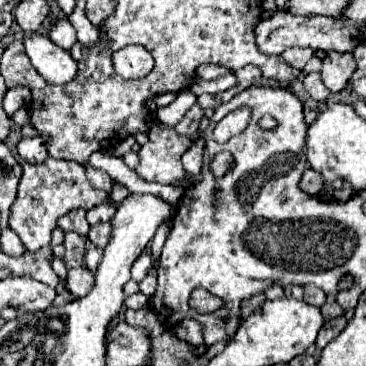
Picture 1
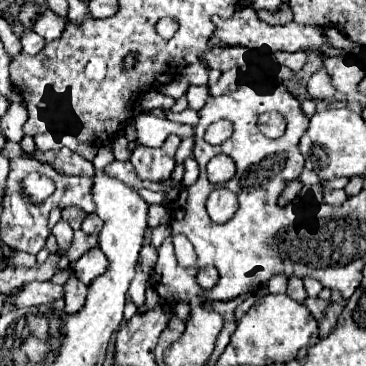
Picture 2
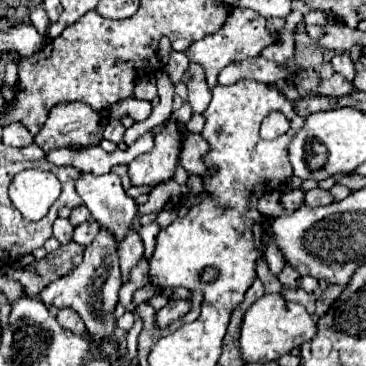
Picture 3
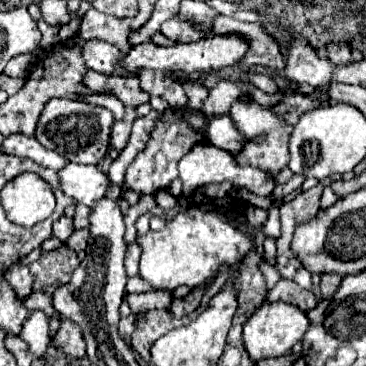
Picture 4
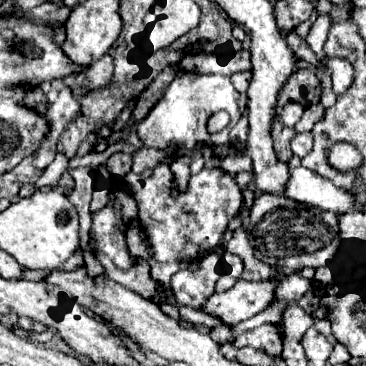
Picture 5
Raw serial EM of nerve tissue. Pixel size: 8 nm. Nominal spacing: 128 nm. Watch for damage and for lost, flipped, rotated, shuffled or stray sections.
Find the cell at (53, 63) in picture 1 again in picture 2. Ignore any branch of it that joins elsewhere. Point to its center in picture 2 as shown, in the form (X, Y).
(33, 44)

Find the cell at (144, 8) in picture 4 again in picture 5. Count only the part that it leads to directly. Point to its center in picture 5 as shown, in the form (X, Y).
(266, 338)

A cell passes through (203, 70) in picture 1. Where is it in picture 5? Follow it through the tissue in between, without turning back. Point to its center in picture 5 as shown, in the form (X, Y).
(191, 287)

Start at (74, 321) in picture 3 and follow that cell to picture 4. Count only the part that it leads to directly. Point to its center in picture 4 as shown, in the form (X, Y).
(70, 341)

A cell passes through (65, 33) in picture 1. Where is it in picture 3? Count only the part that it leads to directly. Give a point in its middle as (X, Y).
(39, 18)

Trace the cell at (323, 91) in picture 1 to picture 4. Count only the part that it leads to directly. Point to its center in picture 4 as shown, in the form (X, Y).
(358, 96)

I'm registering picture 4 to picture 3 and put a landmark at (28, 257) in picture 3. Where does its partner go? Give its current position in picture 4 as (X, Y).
(28, 257)

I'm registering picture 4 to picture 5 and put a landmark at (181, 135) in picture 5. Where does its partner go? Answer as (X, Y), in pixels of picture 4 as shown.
(184, 231)

